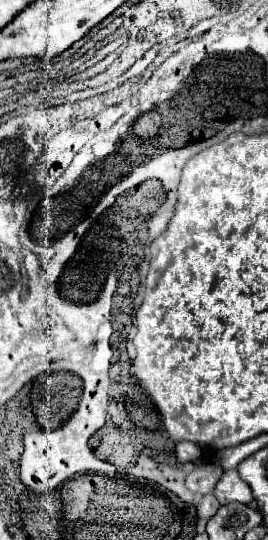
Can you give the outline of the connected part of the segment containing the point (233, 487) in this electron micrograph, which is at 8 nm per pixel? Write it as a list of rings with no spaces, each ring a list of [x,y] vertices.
[[[226,470],[214,488],[214,496],[218,498],[220,504],[230,504],[230,502],[248,504],[252,500],[252,490],[246,486],[246,482],[240,480],[236,470]]]

